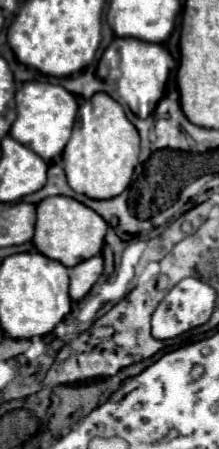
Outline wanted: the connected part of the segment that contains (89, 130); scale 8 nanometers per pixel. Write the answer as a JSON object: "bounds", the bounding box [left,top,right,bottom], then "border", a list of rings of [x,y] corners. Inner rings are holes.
{"bounds":[62,93,140,199],"border":[[[96,93],[80,105],[72,137],[62,153],[68,185],[90,199],[112,199],[120,195],[132,181],[138,163],[140,137],[136,127],[128,121],[124,109],[106,93]]]}

